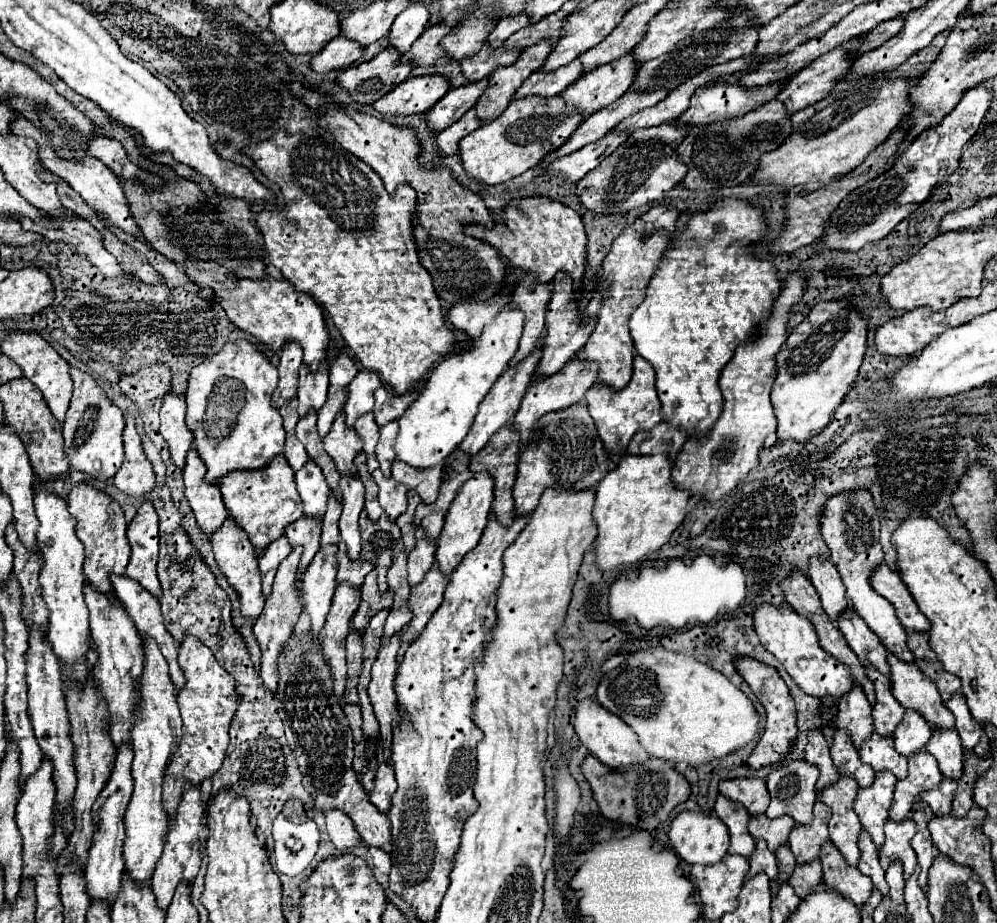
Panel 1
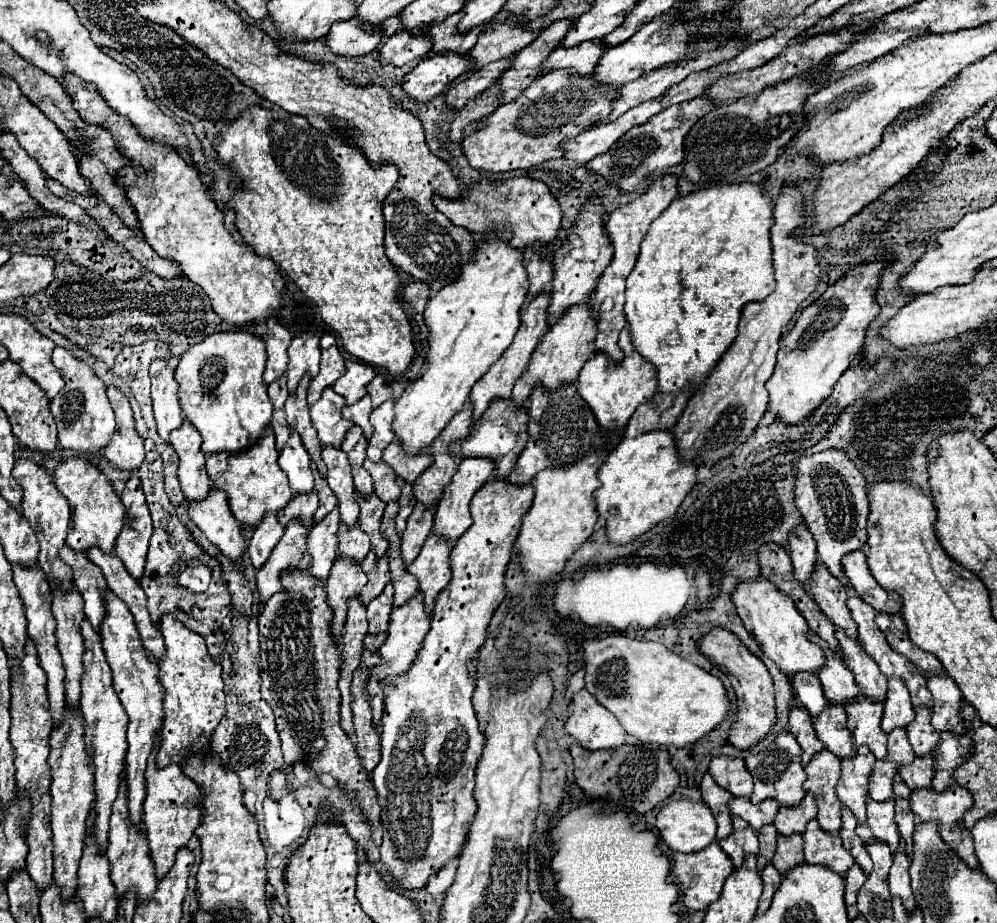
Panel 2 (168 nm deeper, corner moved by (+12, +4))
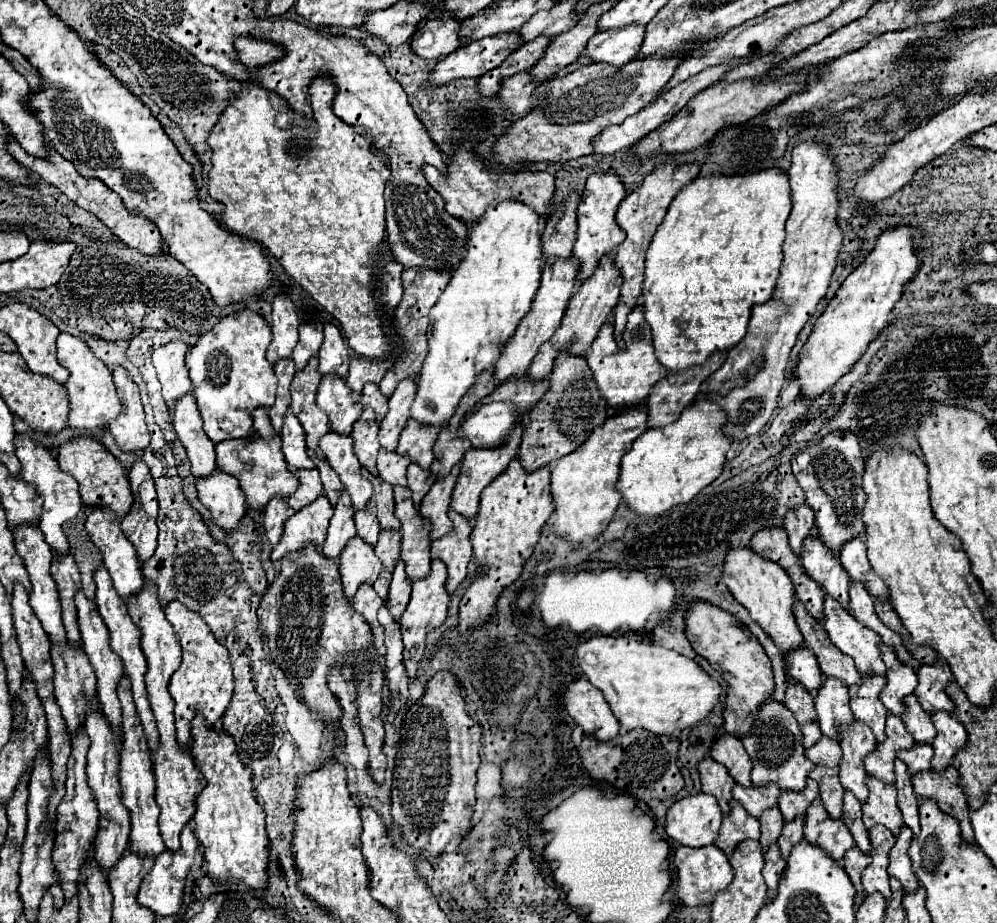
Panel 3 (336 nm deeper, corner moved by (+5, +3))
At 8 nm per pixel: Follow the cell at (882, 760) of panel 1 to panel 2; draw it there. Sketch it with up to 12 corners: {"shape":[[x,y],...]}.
{"shape":[[859,695],[845,705],[855,745],[887,757],[883,705]]}

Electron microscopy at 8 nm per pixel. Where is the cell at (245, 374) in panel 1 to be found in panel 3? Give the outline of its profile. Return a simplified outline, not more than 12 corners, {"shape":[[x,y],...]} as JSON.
{"shape":[[240,308],[186,356],[212,442],[272,406],[270,326]]}

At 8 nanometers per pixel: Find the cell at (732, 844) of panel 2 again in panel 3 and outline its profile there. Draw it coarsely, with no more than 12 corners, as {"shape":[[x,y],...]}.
{"shape":[[730,802],[716,844],[726,856],[738,842],[760,838],[760,824]]}

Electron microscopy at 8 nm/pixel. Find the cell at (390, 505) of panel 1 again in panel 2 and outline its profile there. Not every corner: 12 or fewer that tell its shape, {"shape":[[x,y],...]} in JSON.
{"shape":[[365,459],[363,467],[373,477],[375,495],[397,501],[401,491],[395,473],[383,461]]}

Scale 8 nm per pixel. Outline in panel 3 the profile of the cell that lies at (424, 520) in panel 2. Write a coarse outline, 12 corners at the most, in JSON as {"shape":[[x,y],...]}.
{"shape":[[456,464],[422,498],[420,514],[432,522],[432,540],[448,534],[450,496],[460,474]]}

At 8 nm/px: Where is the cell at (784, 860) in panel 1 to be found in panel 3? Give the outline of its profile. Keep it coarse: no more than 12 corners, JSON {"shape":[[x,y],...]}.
{"shape":[[780,808],[764,810],[760,822],[762,852],[778,840],[784,818]]}

